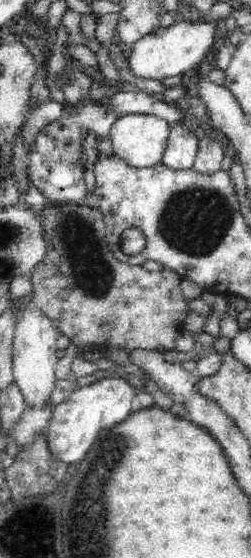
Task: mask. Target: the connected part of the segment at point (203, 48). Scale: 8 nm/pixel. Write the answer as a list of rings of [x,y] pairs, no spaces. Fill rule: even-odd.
[[[180,20],[180,24],[173,24],[168,28],[160,27],[127,49],[128,69],[132,71],[132,75],[140,79],[148,78],[156,81],[183,75],[192,66],[196,68],[196,64],[202,64],[204,54],[208,52],[208,48],[212,48],[214,38],[216,38],[216,24],[206,20],[194,21],[194,24],[186,24],[186,21]]]

